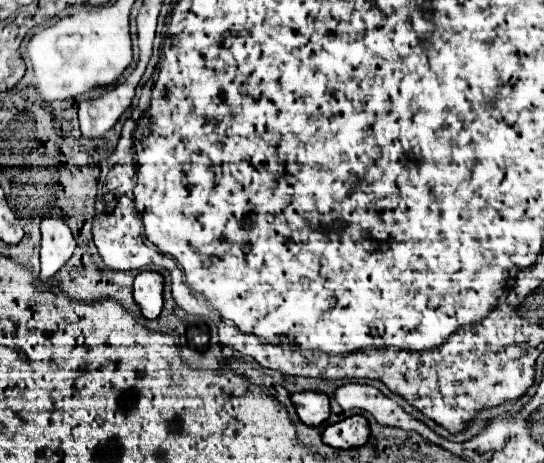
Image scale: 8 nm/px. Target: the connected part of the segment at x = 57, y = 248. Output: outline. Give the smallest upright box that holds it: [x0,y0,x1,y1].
[41,218,75,282]

